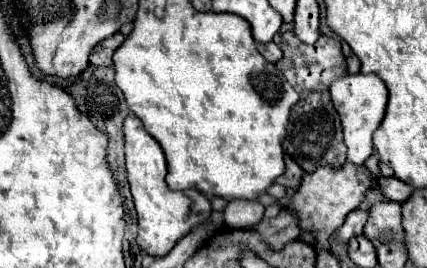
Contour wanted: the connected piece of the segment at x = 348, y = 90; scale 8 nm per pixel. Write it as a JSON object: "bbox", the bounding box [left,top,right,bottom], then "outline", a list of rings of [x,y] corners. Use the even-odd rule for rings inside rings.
{"bbox":[330,74,388,164],"outline":[[[344,74],[336,78],[330,84],[330,96],[332,104],[340,116],[342,130],[344,130],[344,142],[348,146],[348,160],[354,164],[364,164],[364,160],[372,154],[372,134],[380,126],[386,110],[388,90],[386,84],[378,74]]]}

